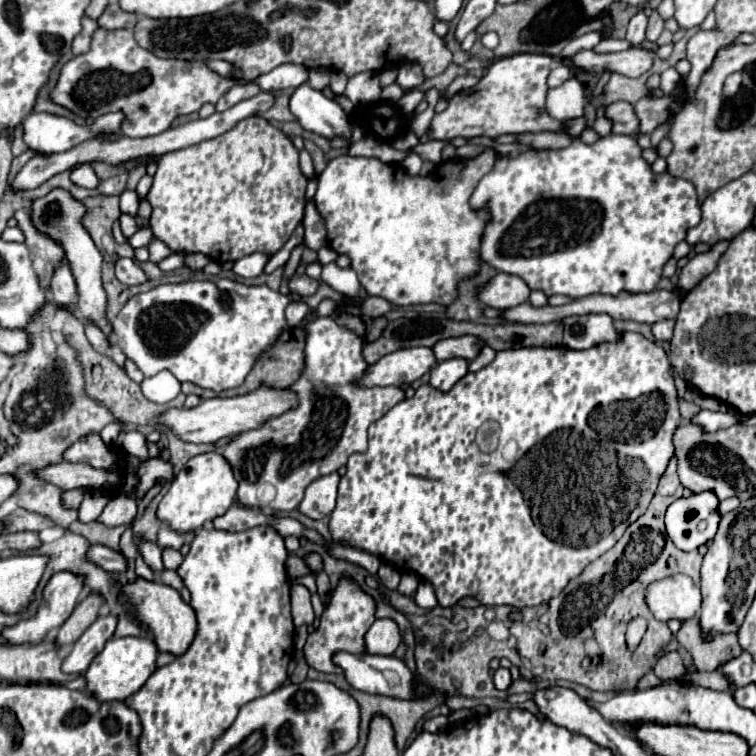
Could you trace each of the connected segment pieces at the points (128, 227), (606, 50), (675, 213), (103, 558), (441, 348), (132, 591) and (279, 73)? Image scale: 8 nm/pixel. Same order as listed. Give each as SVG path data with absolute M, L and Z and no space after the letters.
M122 214L122 216L120 216L120 226L122 226L122 234L124 234L126 238L130 238L130 236L138 230L136 218L134 218L134 216L128 216L128 214Z
M602 38L600 44L596 44L592 50L596 54L610 54L610 52L620 52L626 50L630 44L626 40L616 40L616 38Z
M610 134L606 138L598 138L594 144L584 144L580 138L572 140L570 146L560 148L560 150L528 150L518 156L508 156L508 154L498 154L496 164L492 170L482 176L478 182L474 194L472 194L472 208L474 210L488 210L490 220L486 222L486 230L480 242L480 260L490 264L496 270L504 270L506 274L520 276L530 290L542 290L546 296L554 294L564 294L570 298L584 298L590 294L620 294L620 292L630 292L630 294L640 294L640 292L652 292L656 284L660 282L662 268L664 264L672 258L674 246L686 238L688 228L696 226L700 222L700 202L696 198L696 190L688 180L670 176L668 172L664 174L654 174L650 164L642 158L642 148L632 136L620 136L620 134Z
M92 544L90 550L86 552L88 562L100 566L106 572L126 572L126 560L122 554L110 550L108 546L102 544Z
M460 336L460 338L446 338L446 340L440 340L436 346L434 346L434 352L436 352L436 358L442 362L442 360L450 360L450 358L464 358L464 360L474 360L480 350L484 348L484 342L476 336Z
M136 578L134 582L122 584L120 594L130 608L130 616L134 618L134 622L144 626L154 636L154 642L160 652L184 654L190 648L196 636L196 612L190 604L182 600L178 590L162 582L156 582L156 580L150 582L144 578Z
M282 64L254 82L260 84L260 88L266 92L282 90L282 88L298 88L300 84L308 82L308 68L296 64Z

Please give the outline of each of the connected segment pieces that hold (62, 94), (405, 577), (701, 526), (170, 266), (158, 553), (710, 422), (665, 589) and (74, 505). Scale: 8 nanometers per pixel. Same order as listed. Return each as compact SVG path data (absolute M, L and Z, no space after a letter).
M98 28L92 36L90 52L74 56L70 62L64 64L60 78L58 78L58 84L52 90L52 100L56 104L76 112L80 118L86 118L86 116L98 118L102 114L122 110L126 114L126 120L122 124L122 132L130 138L144 138L144 136L154 136L154 134L168 130L172 126L174 118L178 118L182 114L198 112L200 106L206 104L206 102L216 104L216 100L224 92L228 92L228 88L232 88L234 84L238 84L238 82L208 70L204 62L156 58L152 52L148 52L148 50L144 50L136 44L132 30Z
M414 572L403 574L398 586L398 592L402 595L412 597L416 591L416 587L418 587L418 581L419 576L414 574Z
M714 492L674 500L666 510L666 532L680 550L696 550L718 530L720 500Z
M173 253L162 262L158 262L158 268L164 272L174 271L182 266L184 266L184 258L180 256L180 253Z
M140 542L140 544L138 544L138 550L140 550L140 554L144 556L146 566L150 566L150 570L152 570L154 574L162 574L162 572L164 572L164 564L162 564L162 550L160 550L156 544Z
M700 410L692 422L700 424L706 432L716 432L720 428L730 428L734 424L738 424L742 418L736 410L728 410L728 412L712 412L712 410Z
M674 574L648 584L644 600L654 618L662 622L672 618L688 620L698 614L702 604L700 588L684 574Z
M74 488L74 490L64 490L62 492L62 506L68 510L78 510L82 500L84 500L86 488Z

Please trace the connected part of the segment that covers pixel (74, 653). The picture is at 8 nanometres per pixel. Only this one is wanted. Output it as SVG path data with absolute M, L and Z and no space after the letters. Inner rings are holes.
M102 616L98 618L72 646L70 654L62 662L62 672L66 674L84 674L84 668L92 662L92 656L104 648L104 644L112 638L116 630L116 616Z

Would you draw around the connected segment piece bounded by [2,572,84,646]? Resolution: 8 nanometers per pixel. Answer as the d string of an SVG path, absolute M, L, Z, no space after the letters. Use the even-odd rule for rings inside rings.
M72 572L54 574L42 590L42 602L40 602L36 614L20 620L16 626L6 626L2 630L2 638L6 638L10 644L16 644L16 646L20 646L20 644L40 644L42 638L52 634L52 630L58 630L64 624L64 620L72 614L72 610L76 608L76 604L80 600L82 590L84 590L82 576L74 576Z

